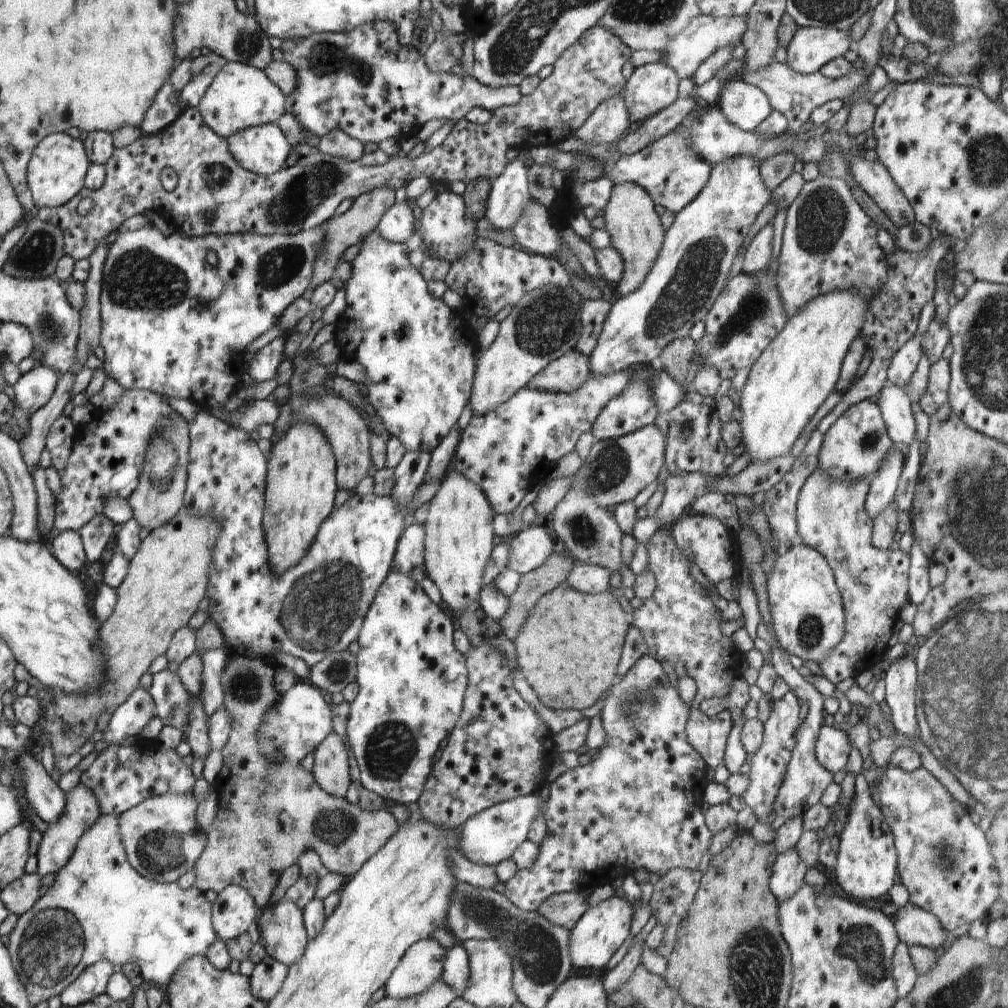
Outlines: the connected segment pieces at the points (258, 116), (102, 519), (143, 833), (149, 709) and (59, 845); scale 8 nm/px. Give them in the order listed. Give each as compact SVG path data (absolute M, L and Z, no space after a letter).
M227 61L223 70L214 77L199 105L196 107L204 122L222 139L258 125L276 123L285 112L285 94L253 66Z
M104 514L97 515L89 522L88 525L84 526L79 530L82 542L86 549L86 558L89 559L91 563L96 562L106 544L110 542L112 538L112 532L114 532L114 523L106 517Z
M166 793L147 798L140 805L120 815L121 838L124 840L125 853L128 855L130 866L137 870L138 874L150 881L176 883L195 866L207 843L207 835L201 833L197 826L195 817L197 804L193 793Z
M138 689L112 714L106 731L103 732L103 744L118 745L129 736L140 736L146 724L156 717L155 702L145 689Z
M81 782L74 785L65 793L65 805L62 814L56 822L48 823L46 831L42 833L42 839L35 854L37 858L36 873L38 876L56 874L70 860L75 851L78 839L98 820L100 815L100 802L85 784Z

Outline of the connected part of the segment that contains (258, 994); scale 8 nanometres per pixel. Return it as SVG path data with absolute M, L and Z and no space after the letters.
M266 955L258 964L255 964L249 976L251 993L257 999L268 1002L280 990L288 971L289 967L284 963Z

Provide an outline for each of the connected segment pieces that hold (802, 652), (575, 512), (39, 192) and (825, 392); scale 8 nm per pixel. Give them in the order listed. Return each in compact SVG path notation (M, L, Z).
M798 543L779 554L767 574L771 624L779 646L815 668L842 640L844 605L831 566L815 548Z
M586 463L574 476L570 490L556 505L549 517L548 527L554 536L559 548L566 552L574 561L590 563L607 568L610 572L620 572L623 586L633 588L635 574L629 569L626 559L620 555L623 532L614 520L612 509L605 509L596 504L589 486L589 470Z
M52 133L44 137L34 148L28 164L29 189L38 209L56 208L72 200L85 186L85 176L90 162L85 145L80 139L70 138L68 133Z
M850 288L848 291L830 291L825 295L818 295L812 300L809 300L791 319L786 321L781 333L762 351L762 354L757 360L753 361L748 378L741 390L739 407L742 418L738 421L742 433L741 443L744 444L744 453L750 456L751 463L767 463L768 461L773 461L775 458L790 455L790 448L792 448L796 439L809 428L809 423L814 417L814 414L816 414L818 408L822 406L822 403L830 394L835 392L835 386L839 379L844 357L850 348L851 342L861 333L861 326L868 306L867 302L869 301L868 299L863 299L857 293L854 293L853 290L854 288Z

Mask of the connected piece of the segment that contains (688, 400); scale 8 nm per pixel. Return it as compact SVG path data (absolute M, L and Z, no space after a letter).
M695 390L683 394L682 400L668 413L668 434L665 438L665 465L670 475L698 471L705 475L726 476L722 463L730 453L721 437L723 422L718 416L714 398L705 397Z

